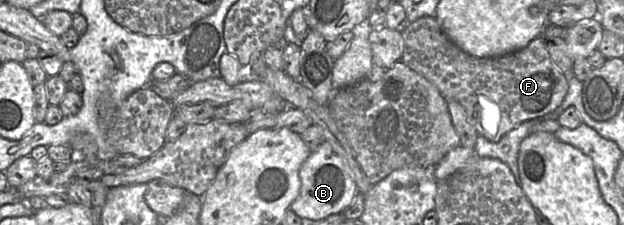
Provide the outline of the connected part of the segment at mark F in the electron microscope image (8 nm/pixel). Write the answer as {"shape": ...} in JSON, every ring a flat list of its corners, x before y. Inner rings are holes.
{"shape":[[423,16,407,24,402,29,402,38,401,60,434,84,445,99,460,103,478,134,492,142,498,142,525,121,552,113,562,104,568,93,568,79,551,58,543,35,536,37,519,51,493,58,477,58,462,51,442,31,435,16]]}

